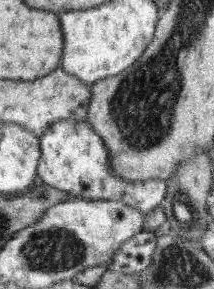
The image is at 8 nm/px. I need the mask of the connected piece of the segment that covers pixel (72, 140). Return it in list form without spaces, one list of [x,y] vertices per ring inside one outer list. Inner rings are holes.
[[[61,120],[59,123],[51,125],[42,135],[42,161],[39,164],[38,172],[44,184],[61,191],[70,193],[70,197],[87,196],[89,200],[111,200],[123,202],[133,206],[138,210],[150,213],[157,207],[162,206],[168,192],[168,181],[164,179],[147,179],[147,181],[125,181],[122,177],[115,176],[114,169],[110,165],[111,153],[107,150],[107,145],[103,142],[98,132],[94,130],[88,121],[77,122],[71,120]]]

